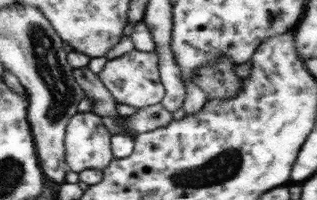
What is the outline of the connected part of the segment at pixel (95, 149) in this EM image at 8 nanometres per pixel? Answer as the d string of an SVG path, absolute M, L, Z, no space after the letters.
M94 112L75 116L67 135L67 163L70 170L78 173L89 169L105 170L115 159L113 135L105 126L103 117Z

